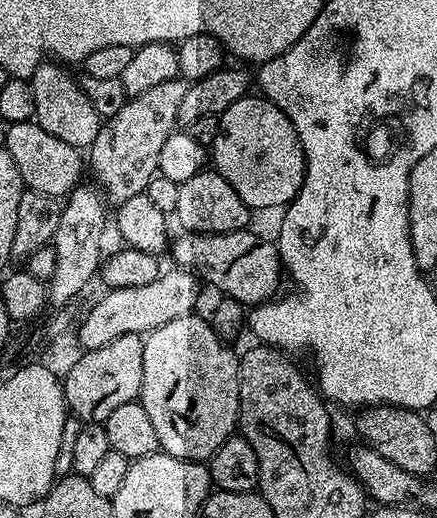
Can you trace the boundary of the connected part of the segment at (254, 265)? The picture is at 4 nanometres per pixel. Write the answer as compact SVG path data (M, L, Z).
M249 228L237 229L231 233L182 231L179 232L179 237L177 234L173 238L168 253L169 256L174 256L173 264L177 268L189 269L195 277L218 288L227 298L246 307L261 305L279 292L278 284L282 277L284 281L284 270L277 244L250 232Z

